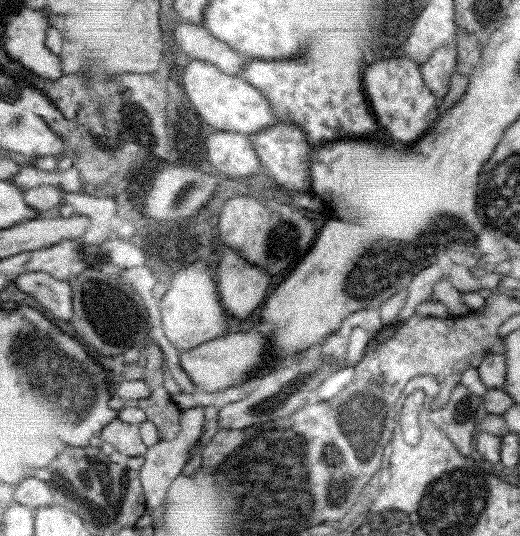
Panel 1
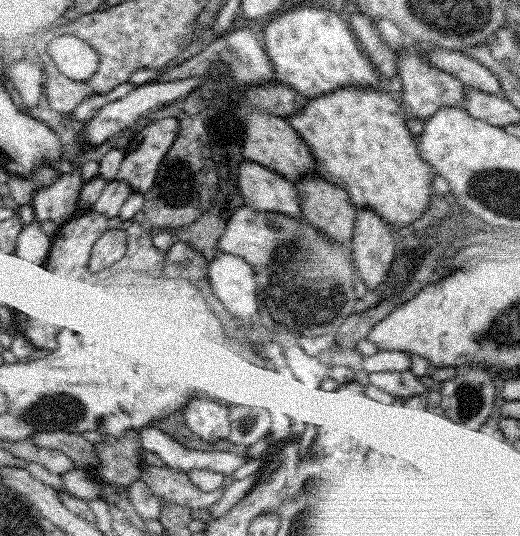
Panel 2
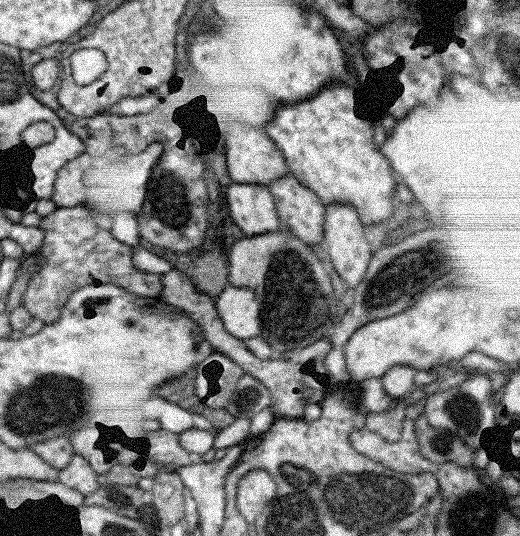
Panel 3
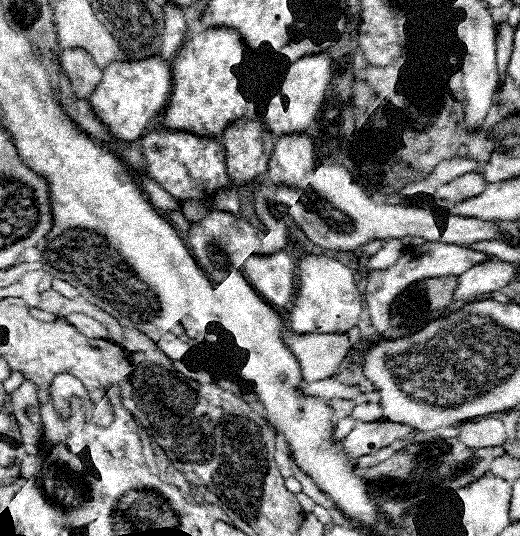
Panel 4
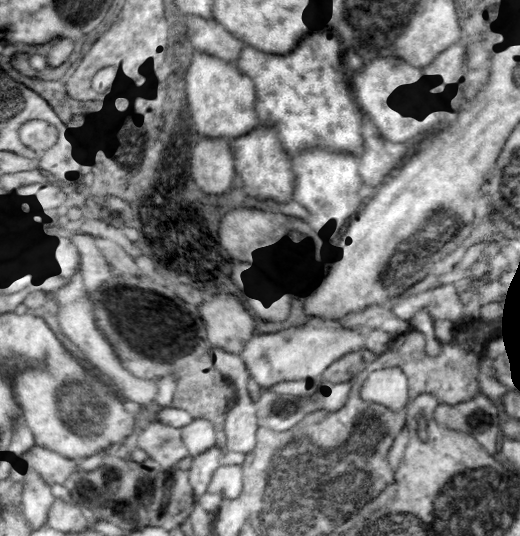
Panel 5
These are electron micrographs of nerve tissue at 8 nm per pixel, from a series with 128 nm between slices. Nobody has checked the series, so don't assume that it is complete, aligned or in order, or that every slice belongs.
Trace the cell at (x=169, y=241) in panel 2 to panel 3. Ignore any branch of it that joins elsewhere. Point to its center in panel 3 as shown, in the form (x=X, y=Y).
(x=146, y=262)

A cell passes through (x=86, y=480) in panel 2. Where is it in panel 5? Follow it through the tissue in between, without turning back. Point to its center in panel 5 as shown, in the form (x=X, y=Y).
(x=68, y=410)

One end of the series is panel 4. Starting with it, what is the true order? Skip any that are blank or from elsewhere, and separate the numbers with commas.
4, 1, 5, 3, 2

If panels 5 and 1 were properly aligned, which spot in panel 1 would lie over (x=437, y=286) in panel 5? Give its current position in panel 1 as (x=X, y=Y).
(x=417, y=290)

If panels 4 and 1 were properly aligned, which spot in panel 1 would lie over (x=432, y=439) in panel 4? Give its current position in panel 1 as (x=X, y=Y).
(x=85, y=448)

